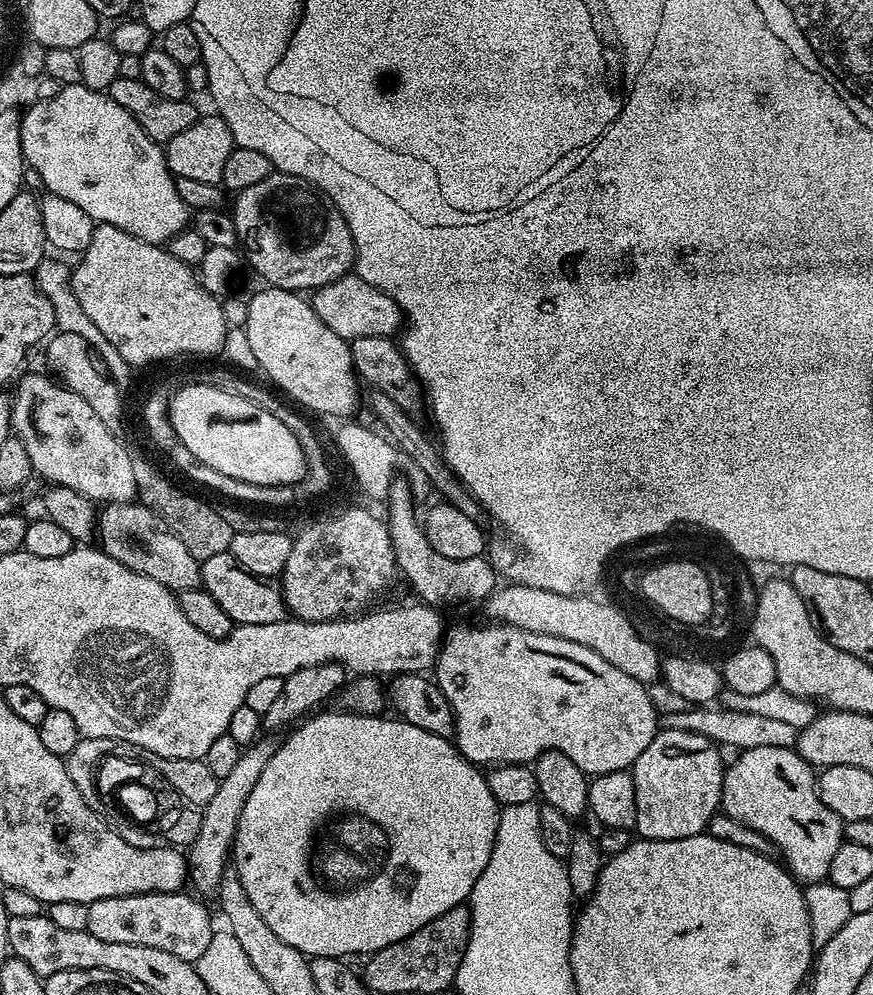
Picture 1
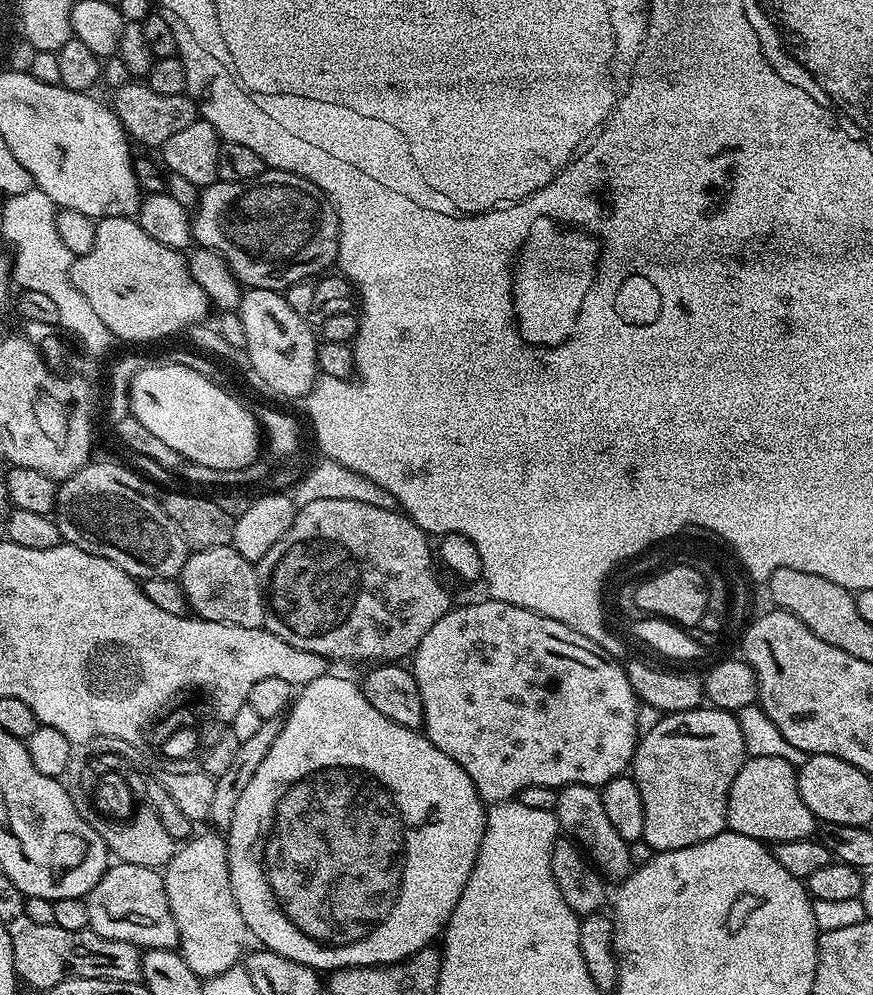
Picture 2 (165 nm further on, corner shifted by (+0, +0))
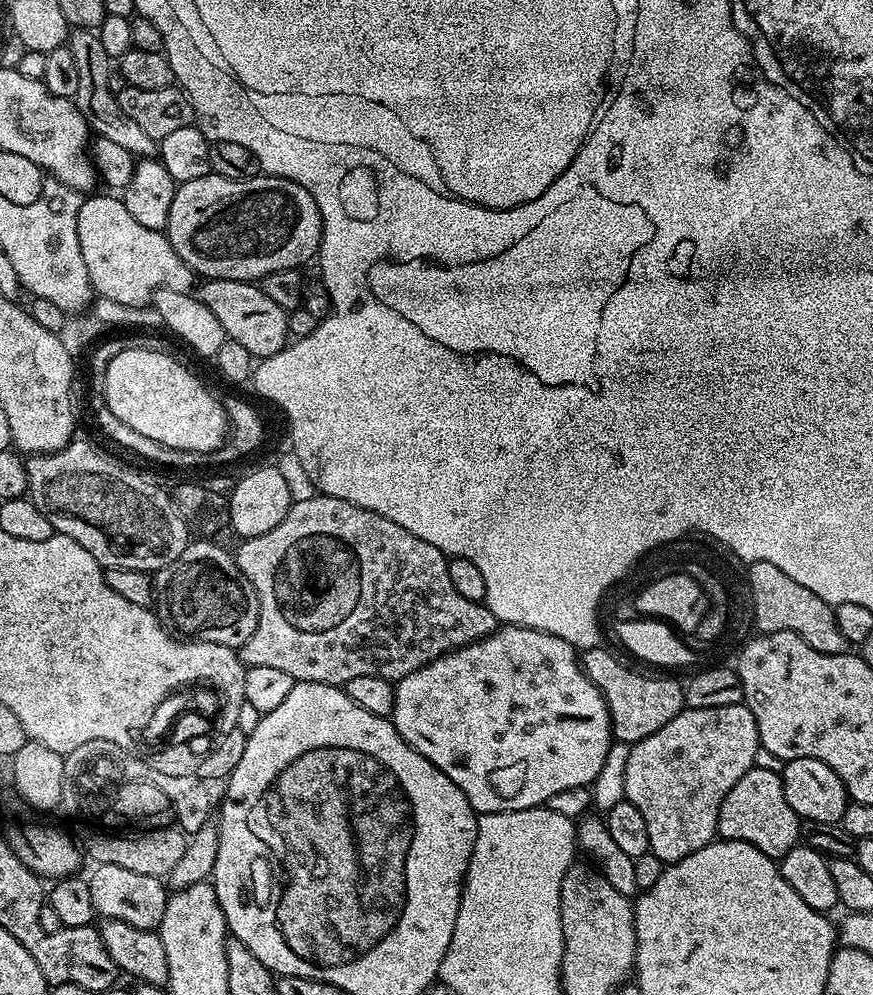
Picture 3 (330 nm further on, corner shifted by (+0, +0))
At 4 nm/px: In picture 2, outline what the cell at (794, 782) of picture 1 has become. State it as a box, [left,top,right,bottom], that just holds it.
[728,757,817,840]

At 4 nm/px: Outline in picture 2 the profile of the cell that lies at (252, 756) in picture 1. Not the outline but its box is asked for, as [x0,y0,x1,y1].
[162,831,250,978]

